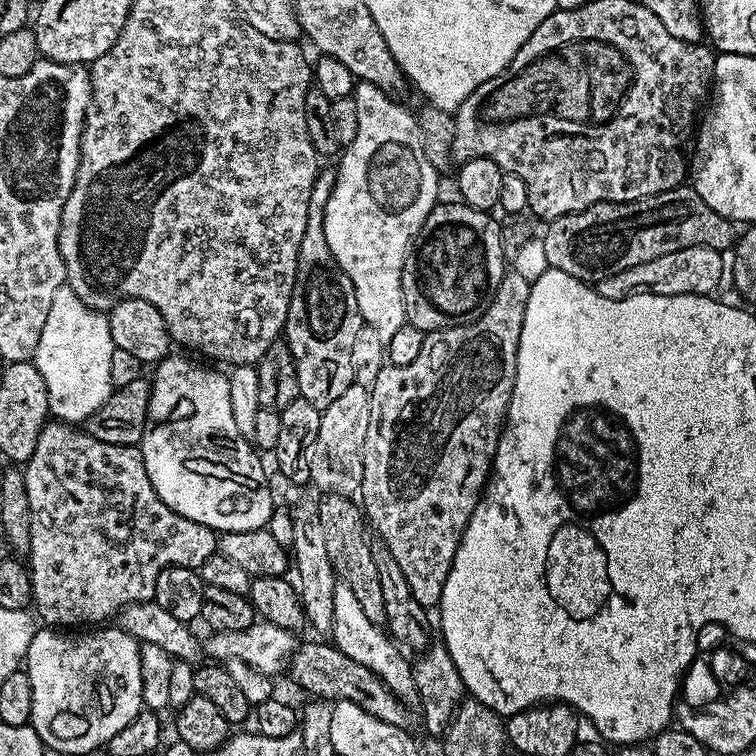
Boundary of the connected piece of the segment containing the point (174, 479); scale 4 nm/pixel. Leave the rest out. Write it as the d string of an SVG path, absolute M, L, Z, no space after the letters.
M175 354L165 356L159 364L155 365L154 372L156 372L156 377L151 377L150 380L152 394L150 406L148 407L148 426L144 430L144 436L140 439L138 447L142 458L146 462L146 474L150 474L150 482L154 486L158 498L162 498L162 502L166 502L166 506L170 506L178 514L182 514L202 526L211 528L217 534L222 532L245 532L246 530L258 532L267 529L274 507L272 488L268 485L268 476L264 473L264 464L260 461L262 459L261 453L253 447L249 437L240 433L234 422L234 410L230 410L230 382L228 376L225 373L215 372L212 368L203 368L202 365L195 364L194 361L187 360L184 356L175 356Z

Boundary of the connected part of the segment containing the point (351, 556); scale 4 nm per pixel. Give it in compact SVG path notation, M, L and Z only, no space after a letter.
M328 494L323 499L319 501L319 505L326 554L338 573L339 583L350 586L354 598L358 598L370 622L383 625L386 618L386 602L382 602L382 581L378 578L378 569L374 567L374 558L370 554L372 540L361 505L351 496Z

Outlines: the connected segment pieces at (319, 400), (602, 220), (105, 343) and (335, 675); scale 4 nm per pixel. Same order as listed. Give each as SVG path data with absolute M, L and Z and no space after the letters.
M321 167L314 190L310 190L306 234L302 234L302 246L298 246L296 281L282 333L283 343L287 344L296 363L300 396L321 410L354 383L354 362L350 362L350 353L354 350L358 330L365 327L354 286L339 268L334 254L330 254L330 246L326 246L324 207L335 185L336 168Z
M691 186L666 190L662 194L625 204L595 204L581 212L571 212L557 220L547 221L545 228L548 229L542 233L542 239L546 246L546 262L549 268L557 268L585 282L605 280L614 274L622 274L622 270L630 270L630 266L654 262L654 258L662 258L662 254L674 254L674 250L702 246L724 254L735 245L738 237L737 225L718 214L718 210L706 206L706 202L698 198Z
M59 287L32 359L46 382L49 413L55 419L82 424L106 402L113 390L110 364L114 349L107 317L86 307L72 287Z
M301 643L296 651L291 653L290 659L286 664L287 675L292 675L292 680L304 692L309 692L309 697L319 698L329 702L345 700L354 702L354 706L362 706L366 714L386 722L390 726L398 726L407 729L412 716L409 705L400 700L374 674L374 670L368 670L366 666L354 662L354 658L346 658L342 650L338 650L334 643L326 644L304 644Z

